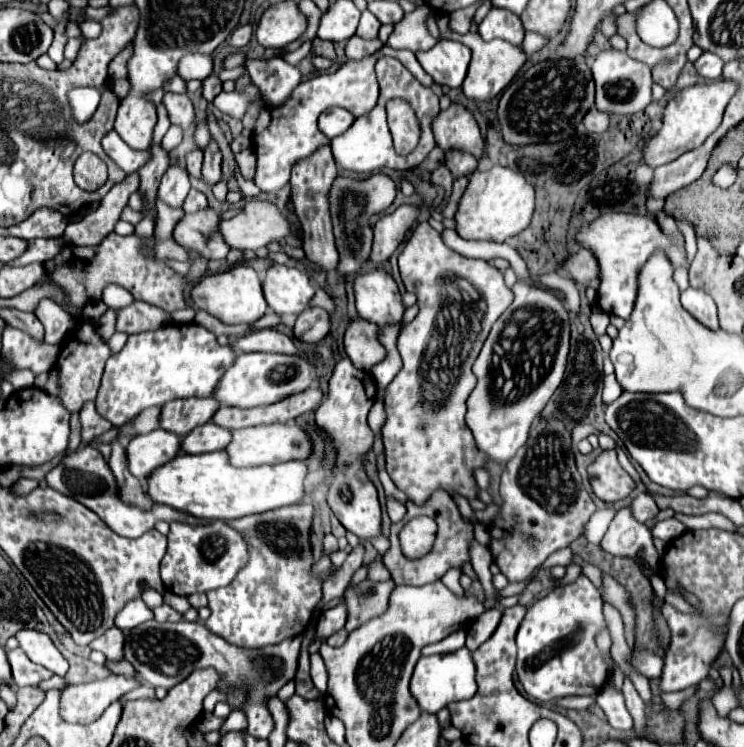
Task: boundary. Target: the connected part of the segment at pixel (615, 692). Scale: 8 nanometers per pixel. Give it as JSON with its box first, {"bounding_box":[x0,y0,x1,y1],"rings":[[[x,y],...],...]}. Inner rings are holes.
{"bounding_box":[596,687,632,731],"rings":[[[612,687],[612,689],[602,689],[602,691],[596,695],[596,703],[598,703],[600,709],[606,713],[606,719],[608,719],[608,723],[610,723],[614,729],[628,731],[628,729],[632,727],[632,717],[630,717],[630,713],[626,711],[624,697],[622,697],[620,689],[616,689],[616,687]]]}

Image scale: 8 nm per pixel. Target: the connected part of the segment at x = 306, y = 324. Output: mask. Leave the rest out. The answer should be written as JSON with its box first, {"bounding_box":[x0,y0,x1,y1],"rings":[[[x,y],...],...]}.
{"bounding_box":[293,307,330,343],"rings":[[[310,307],[297,318],[293,332],[306,343],[318,343],[330,333],[330,315],[326,309]]]}

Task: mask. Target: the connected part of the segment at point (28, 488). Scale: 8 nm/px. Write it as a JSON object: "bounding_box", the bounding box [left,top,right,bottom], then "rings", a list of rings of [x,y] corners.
{"bounding_box":[10,479,36,497],"rings":[[[18,479],[18,481],[10,487],[10,491],[12,491],[14,495],[18,495],[18,497],[24,497],[24,495],[32,493],[34,489],[36,489],[36,481],[34,481],[34,479]]]}

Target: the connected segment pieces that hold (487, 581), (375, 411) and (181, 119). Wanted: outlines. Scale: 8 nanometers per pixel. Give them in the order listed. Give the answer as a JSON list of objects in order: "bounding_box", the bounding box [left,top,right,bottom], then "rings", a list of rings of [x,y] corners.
[{"bounding_box":[470,539,494,589],"rings":[[[472,539],[472,543],[470,543],[470,563],[472,563],[480,583],[484,585],[484,589],[494,587],[492,573],[490,573],[490,565],[492,565],[490,551],[486,551],[486,545],[480,545],[476,539]]]},{"bounding_box":[367,401,386,435],"rings":[[[379,401],[374,402],[374,405],[368,413],[367,421],[370,429],[372,429],[375,435],[381,434],[381,428],[386,421],[386,413],[383,403]]]},{"bounding_box":[162,93,196,131],"rings":[[[166,93],[162,103],[164,103],[166,111],[168,111],[168,117],[170,117],[172,125],[180,125],[184,131],[192,129],[192,123],[196,119],[196,115],[194,115],[194,105],[188,99],[188,95]]]}]

